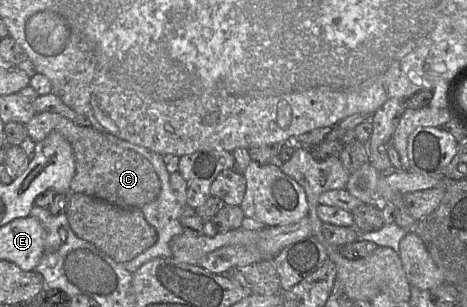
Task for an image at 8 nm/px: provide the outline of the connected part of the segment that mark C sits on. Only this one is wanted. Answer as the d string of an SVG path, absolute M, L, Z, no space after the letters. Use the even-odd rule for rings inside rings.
M43 112L35 114L26 128L35 143L51 132L59 132L71 144L76 172L70 184L70 193L90 195L121 208L141 208L160 194L161 182L152 163L142 154L111 142L105 133L92 126L81 126L60 114Z

